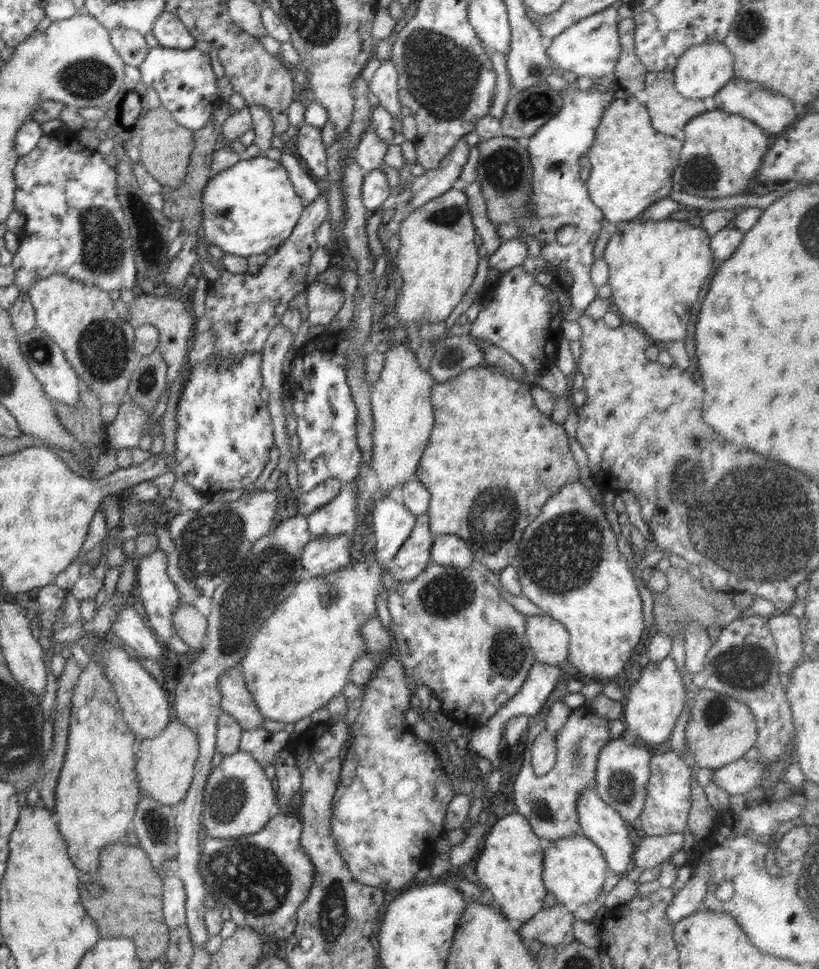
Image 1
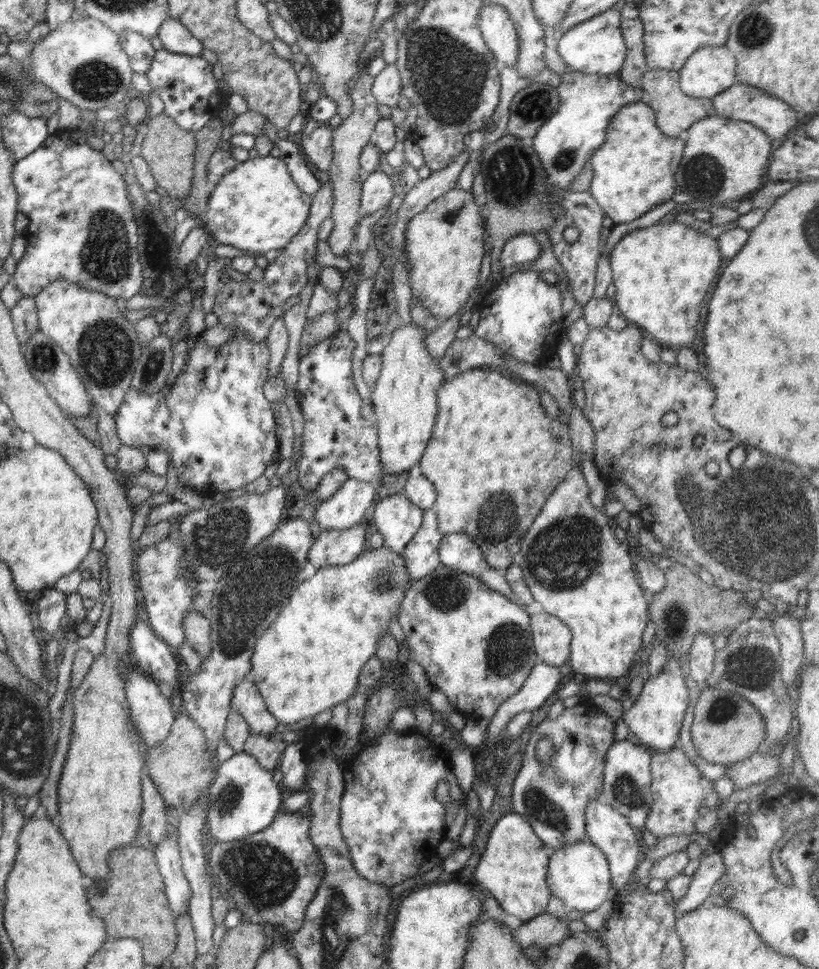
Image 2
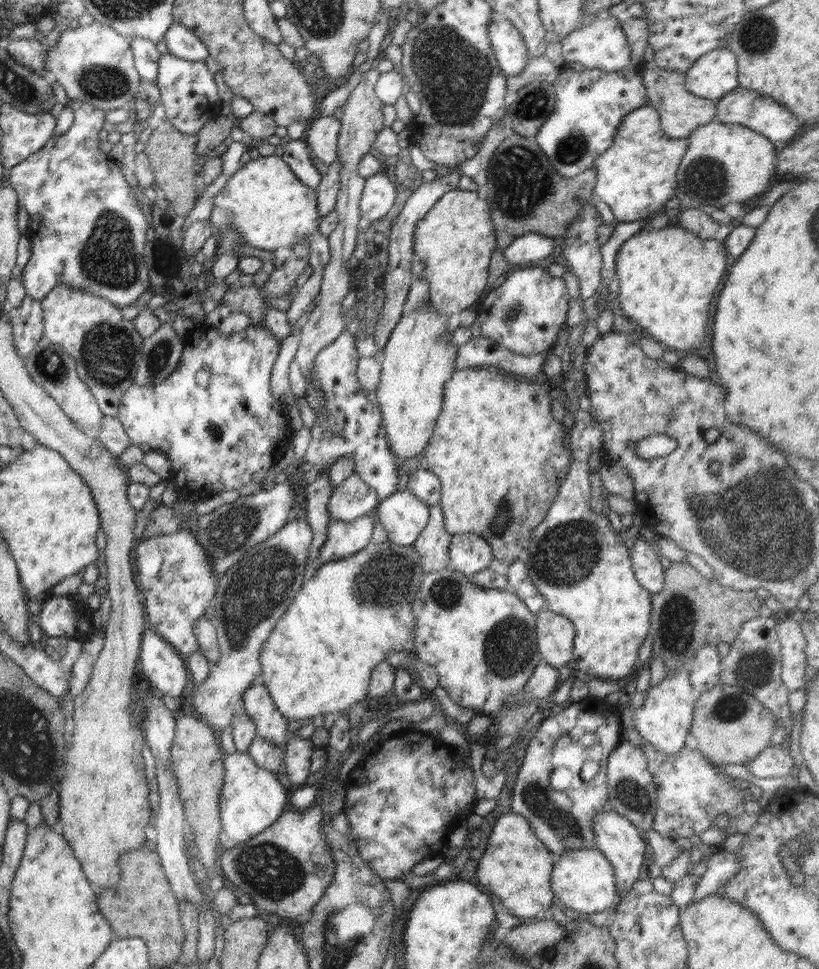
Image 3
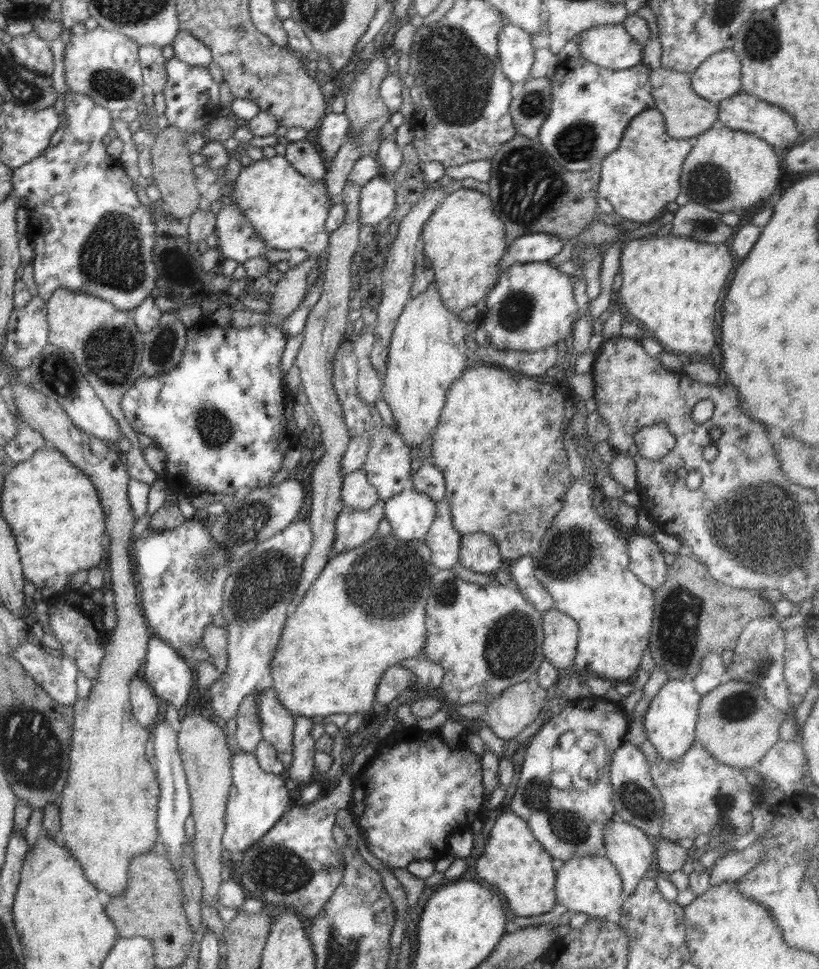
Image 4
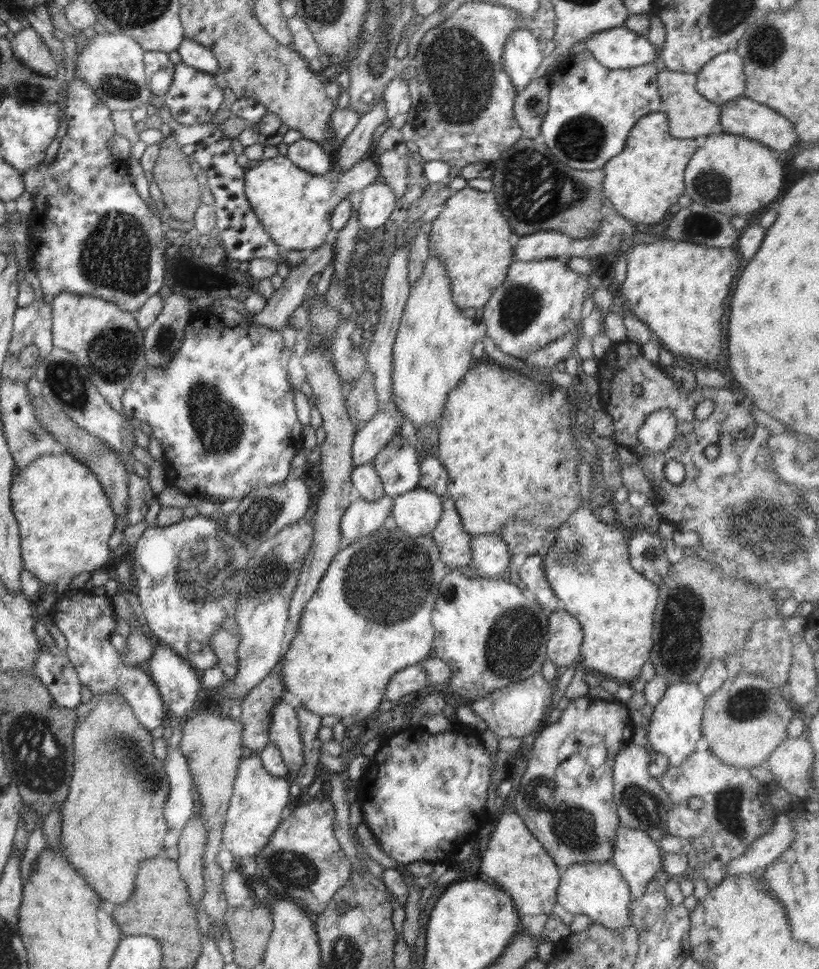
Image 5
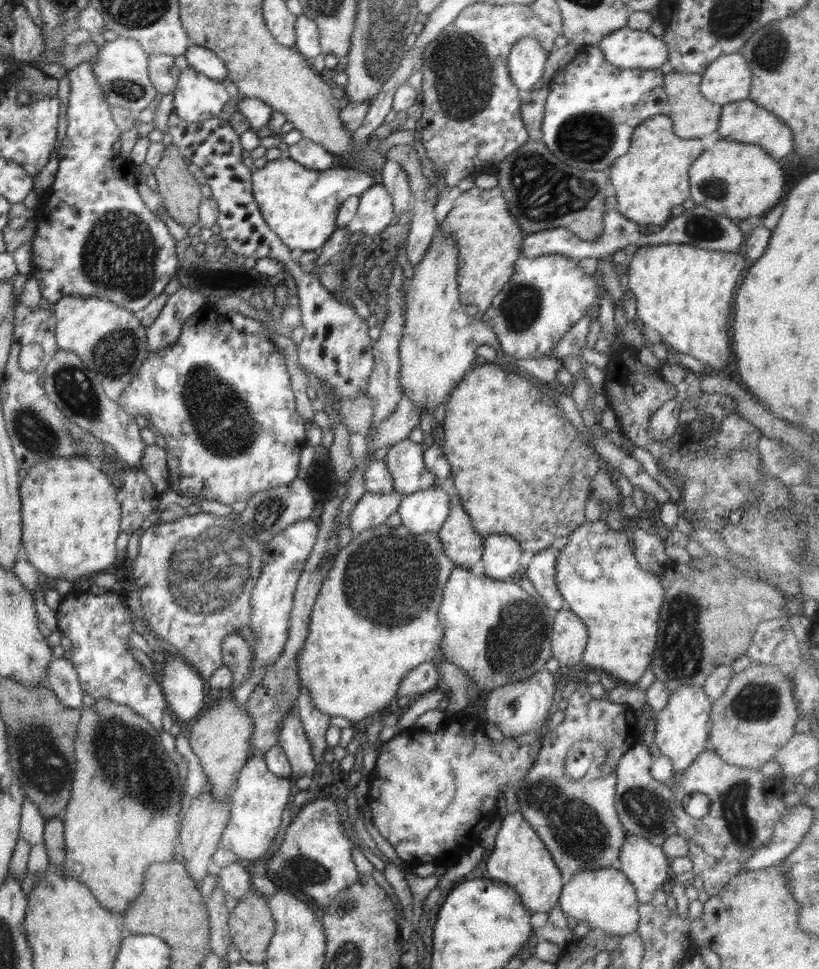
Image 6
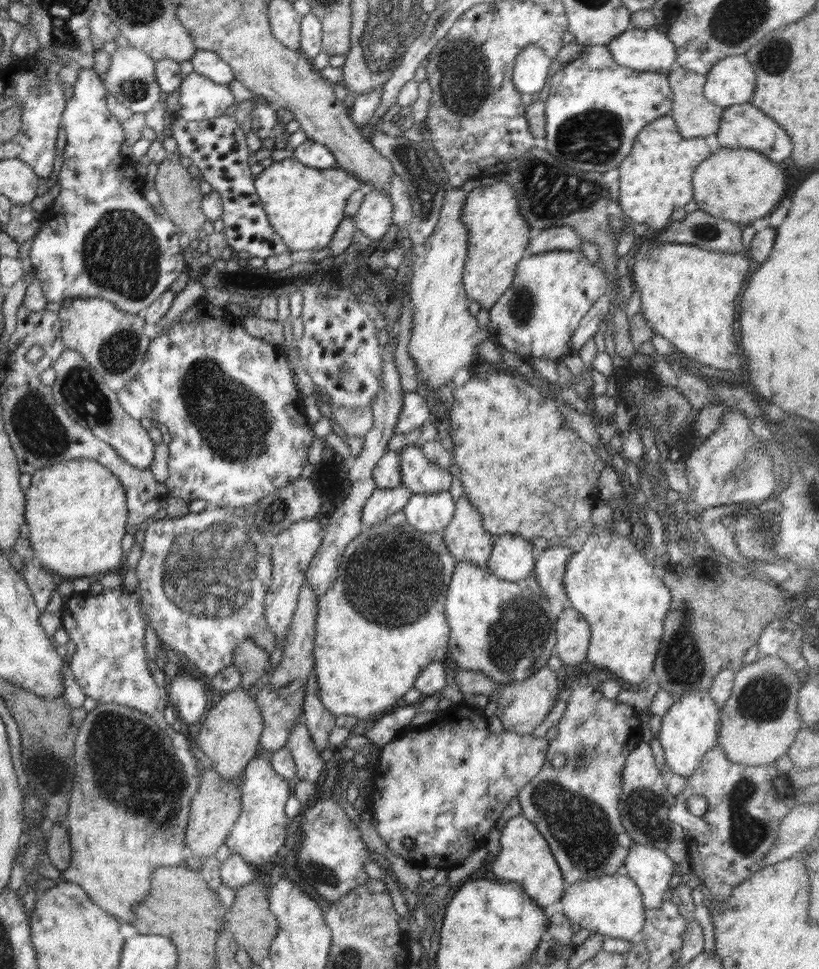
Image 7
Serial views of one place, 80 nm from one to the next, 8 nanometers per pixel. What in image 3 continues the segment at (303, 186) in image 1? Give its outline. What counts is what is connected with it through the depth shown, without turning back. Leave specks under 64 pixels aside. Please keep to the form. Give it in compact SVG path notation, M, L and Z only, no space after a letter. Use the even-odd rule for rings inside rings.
M272 134L270 138L262 140L274 146L283 145L282 160L292 169L300 183L317 191L318 184L323 177L319 174L318 169L314 167L314 159L311 158L310 148L308 148L304 139L292 139L291 142L282 143L279 136Z

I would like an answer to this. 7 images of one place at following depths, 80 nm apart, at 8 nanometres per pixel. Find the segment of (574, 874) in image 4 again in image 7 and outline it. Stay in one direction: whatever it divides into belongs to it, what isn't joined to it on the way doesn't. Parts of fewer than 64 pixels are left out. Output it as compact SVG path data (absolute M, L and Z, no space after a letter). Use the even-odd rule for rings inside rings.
M623 871L599 877L586 877L584 880L576 881L564 892L561 902L562 912L572 922L576 922L581 928L586 928L591 933L601 934L604 938L620 938L629 941L640 939L641 930L645 923L646 906L644 906L642 893L638 886Z

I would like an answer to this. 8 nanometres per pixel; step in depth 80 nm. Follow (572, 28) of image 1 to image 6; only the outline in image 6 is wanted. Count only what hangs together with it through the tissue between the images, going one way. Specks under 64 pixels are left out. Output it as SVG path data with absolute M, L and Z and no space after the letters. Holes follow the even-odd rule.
M626 25L598 42L606 62L617 68L661 69L668 62L670 49L648 30L634 30Z

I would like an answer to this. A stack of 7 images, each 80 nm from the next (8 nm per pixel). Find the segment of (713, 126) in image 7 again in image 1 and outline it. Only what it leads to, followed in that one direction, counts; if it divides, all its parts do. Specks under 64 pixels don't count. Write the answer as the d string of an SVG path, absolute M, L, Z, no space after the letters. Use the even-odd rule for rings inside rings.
M647 72L643 101L652 126L666 136L684 140L683 128L694 116L712 109L710 101L682 96L674 86L674 72Z

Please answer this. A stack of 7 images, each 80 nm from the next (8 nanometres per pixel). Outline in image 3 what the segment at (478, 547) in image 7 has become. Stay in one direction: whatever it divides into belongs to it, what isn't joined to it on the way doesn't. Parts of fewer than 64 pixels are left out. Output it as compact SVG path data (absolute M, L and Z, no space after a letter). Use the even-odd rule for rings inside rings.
M432 505L429 511L428 526L420 532L420 536L413 543L413 550L420 557L420 567L426 573L452 567L452 561L448 555L452 535L446 533L441 506Z

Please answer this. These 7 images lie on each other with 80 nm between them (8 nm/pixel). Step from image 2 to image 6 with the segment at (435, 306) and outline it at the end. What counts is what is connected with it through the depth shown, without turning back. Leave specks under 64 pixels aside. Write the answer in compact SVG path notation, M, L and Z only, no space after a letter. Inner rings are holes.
M496 186L488 190L473 187L464 191L454 200L452 209L438 227L451 232L459 247L457 270L460 300L464 305L472 304L478 310L485 311L513 275L526 236L511 215L502 190Z

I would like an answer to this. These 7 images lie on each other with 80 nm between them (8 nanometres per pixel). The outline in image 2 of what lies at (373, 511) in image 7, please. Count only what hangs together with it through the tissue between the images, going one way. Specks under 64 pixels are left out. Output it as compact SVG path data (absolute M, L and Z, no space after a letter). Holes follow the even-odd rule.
M361 522L344 530L324 529L314 539L308 560L316 568L346 565L368 548L366 523Z

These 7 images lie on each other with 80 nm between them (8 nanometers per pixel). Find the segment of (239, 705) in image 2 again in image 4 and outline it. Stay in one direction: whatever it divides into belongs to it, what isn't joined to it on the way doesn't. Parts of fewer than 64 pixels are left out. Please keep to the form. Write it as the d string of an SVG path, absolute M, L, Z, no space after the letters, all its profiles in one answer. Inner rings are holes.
M274 687L261 690L257 696L257 715L262 738L277 750L278 758L289 767L293 757L293 728L295 717L278 700Z

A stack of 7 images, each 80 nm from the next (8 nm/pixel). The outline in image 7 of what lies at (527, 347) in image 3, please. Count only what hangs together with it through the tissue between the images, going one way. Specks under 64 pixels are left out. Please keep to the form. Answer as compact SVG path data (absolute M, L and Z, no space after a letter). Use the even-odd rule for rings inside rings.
M552 250L522 257L517 264L514 280L505 293L492 305L489 336L505 350L518 356L560 359L572 352L571 336L591 306L610 289L611 279L599 263L590 263L580 250Z

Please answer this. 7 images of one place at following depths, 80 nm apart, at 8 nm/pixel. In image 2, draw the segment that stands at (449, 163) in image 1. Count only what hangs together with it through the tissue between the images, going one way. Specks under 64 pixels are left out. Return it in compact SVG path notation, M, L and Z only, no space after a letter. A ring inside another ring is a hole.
M464 149L450 164L441 170L432 171L430 178L421 179L404 197L402 206L397 210L394 221L395 227L391 231L391 242L400 246L404 251L406 244L405 232L410 219L422 212L430 203L449 190L456 188L458 178L464 170L470 153Z

